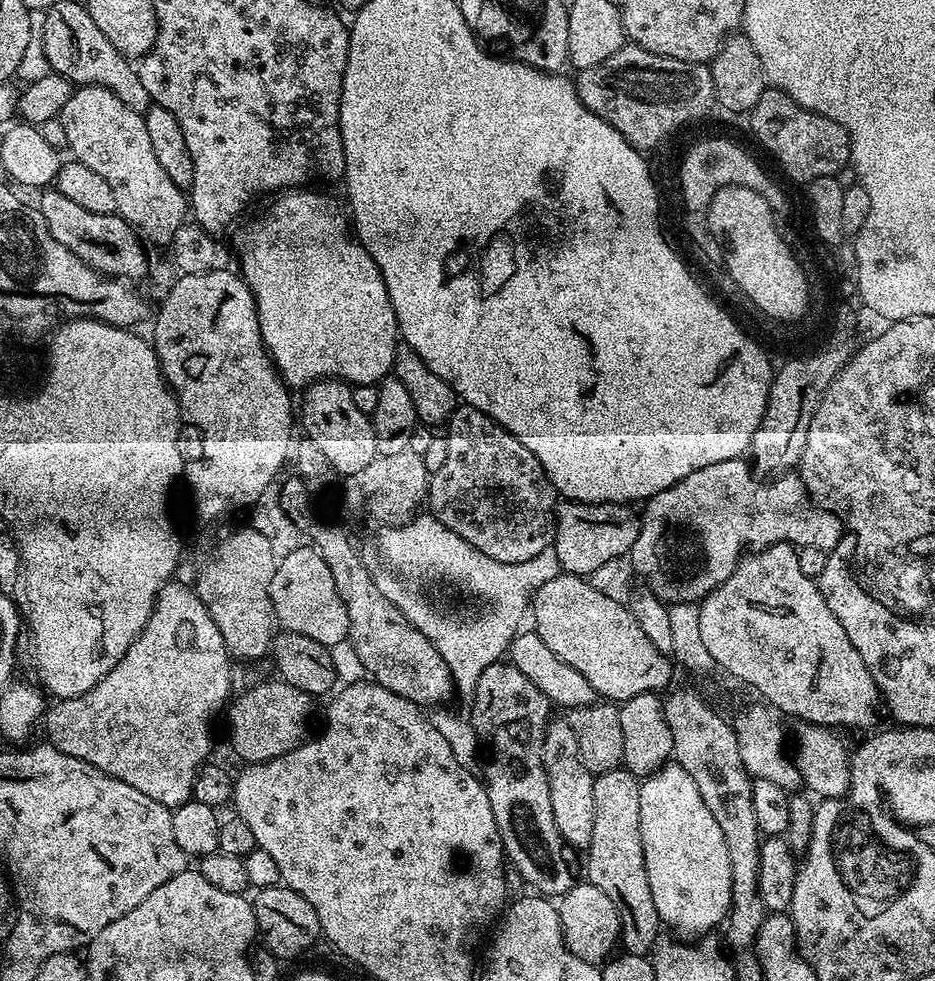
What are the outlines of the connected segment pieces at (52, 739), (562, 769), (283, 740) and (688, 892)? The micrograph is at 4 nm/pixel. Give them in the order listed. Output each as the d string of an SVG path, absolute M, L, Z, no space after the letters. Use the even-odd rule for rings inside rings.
M169 582L156 596L150 618L126 654L86 694L78 698L56 700L47 709L42 724L48 727L47 743L62 754L70 754L122 782L134 786L142 794L177 808L192 799L192 783L196 771L212 752L212 719L221 715L233 691L230 682L230 657L214 618L198 599L195 591L184 584Z
M549 719L544 731L544 769L550 786L550 806L554 810L554 826L558 826L562 838L573 849L587 849L590 834L594 834L594 773L582 762L582 754L578 754L578 742L574 739L574 730L570 730L567 719Z
M261 679L259 684L241 691L236 696L237 700L235 697L226 708L228 740L232 743L232 752L248 764L261 764L278 758L303 744L306 739L304 727L312 716L313 697L282 679L271 679Z
M675 762L660 765L655 772L640 780L640 829L642 850L646 858L646 878L650 878L650 894L654 894L654 906L661 921L688 938L700 938L725 923L732 906L732 879L730 878L730 854L726 850L726 838L714 822L694 778Z

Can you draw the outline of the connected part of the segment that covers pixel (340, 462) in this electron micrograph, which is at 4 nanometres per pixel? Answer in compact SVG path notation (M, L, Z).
M321 378L312 381L303 392L304 401L298 404L298 420L304 423L303 435L326 454L331 471L341 472L340 476L345 478L364 470L378 455L376 435L370 417L354 406L352 388L342 380Z

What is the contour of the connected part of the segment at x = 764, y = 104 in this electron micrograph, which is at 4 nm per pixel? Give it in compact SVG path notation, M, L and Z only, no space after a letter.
M765 87L762 98L747 113L746 120L757 142L784 167L792 180L807 182L823 176L839 177L840 171L849 167L852 151L846 130L838 122L798 106L781 88Z

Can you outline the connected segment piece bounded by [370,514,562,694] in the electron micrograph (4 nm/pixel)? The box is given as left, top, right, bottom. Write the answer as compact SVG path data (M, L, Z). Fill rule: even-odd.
M422 516L400 527L385 527L381 531L384 533L376 540L372 560L370 556L372 577L378 590L382 590L382 594L402 610L404 617L430 638L438 654L442 654L455 691L471 694L478 686L478 678L482 678L482 670L507 653L536 589L550 582L550 578L561 575L562 569L555 547L538 554L538 558L530 558L530 562L503 564L474 550L470 542L458 538L454 530L442 526L435 516ZM443 584L469 596L472 608L444 613L432 597Z

